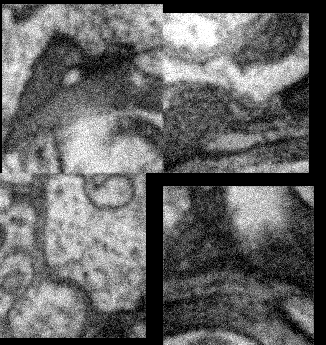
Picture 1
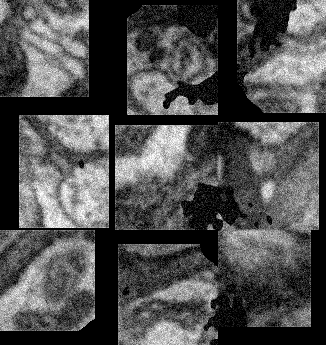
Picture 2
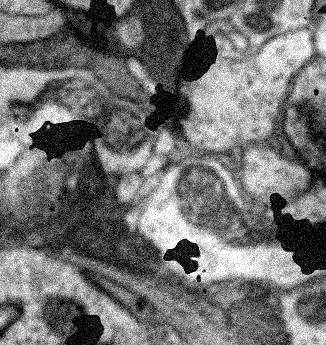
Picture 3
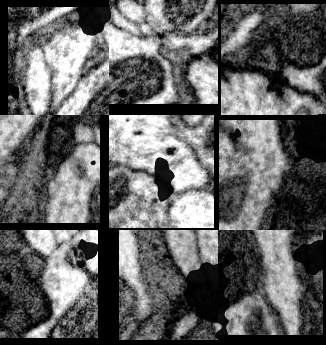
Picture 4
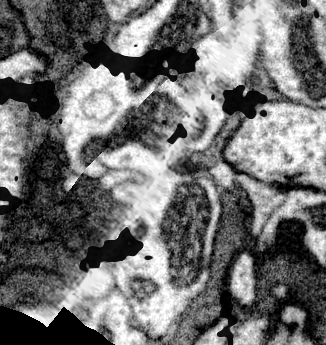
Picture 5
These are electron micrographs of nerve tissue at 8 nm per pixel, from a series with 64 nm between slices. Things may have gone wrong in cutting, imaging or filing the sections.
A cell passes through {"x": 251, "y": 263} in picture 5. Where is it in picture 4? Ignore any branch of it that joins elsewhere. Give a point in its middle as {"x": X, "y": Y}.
{"x": 180, "y": 328}

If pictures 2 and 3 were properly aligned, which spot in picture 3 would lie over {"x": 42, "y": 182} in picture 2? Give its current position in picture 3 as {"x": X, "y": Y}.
{"x": 312, "y": 159}

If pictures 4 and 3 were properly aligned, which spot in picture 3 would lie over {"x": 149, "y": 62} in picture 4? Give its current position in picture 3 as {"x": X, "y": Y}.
{"x": 185, "y": 175}

